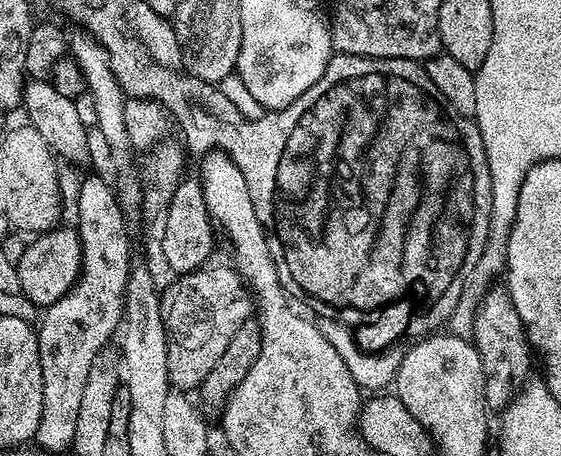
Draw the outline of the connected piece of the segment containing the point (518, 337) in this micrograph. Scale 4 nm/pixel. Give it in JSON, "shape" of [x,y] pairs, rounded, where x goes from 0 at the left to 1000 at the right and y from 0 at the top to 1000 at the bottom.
{"shape":[[[882,627],[861,654],[848,693],[841,750],[852,763],[859,785],[859,814],[866,820],[866,890],[875,904],[893,904],[916,873],[925,846],[922,840],[929,836],[930,820],[945,796],[945,779],[948,787],[948,763],[938,741],[938,719],[930,715],[927,686],[920,686],[900,627]]]}

